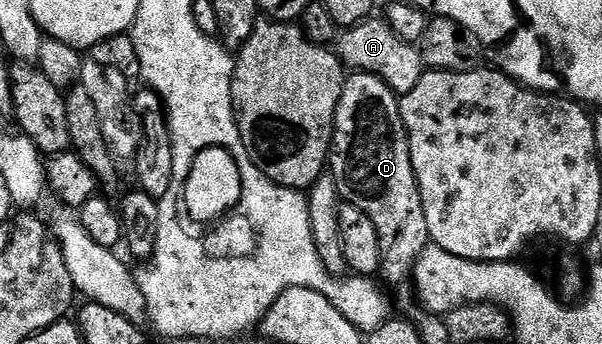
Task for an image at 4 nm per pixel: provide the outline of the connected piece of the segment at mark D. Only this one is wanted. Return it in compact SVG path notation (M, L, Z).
M356 71L346 76L333 120L333 143L327 165L337 185L338 198L346 205L359 207L375 223L381 252L380 280L386 286L401 285L404 281L406 284L417 256L430 244L430 239L415 171L411 167L401 102L383 79Z

